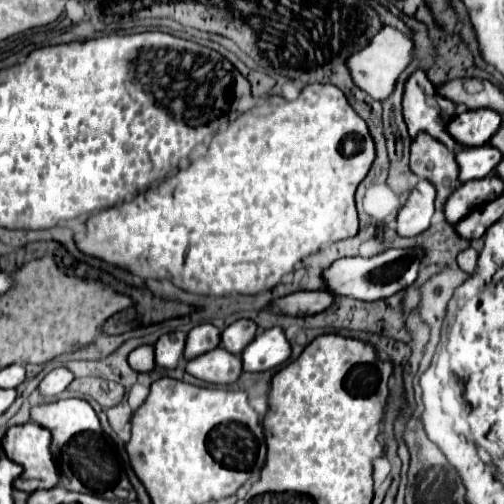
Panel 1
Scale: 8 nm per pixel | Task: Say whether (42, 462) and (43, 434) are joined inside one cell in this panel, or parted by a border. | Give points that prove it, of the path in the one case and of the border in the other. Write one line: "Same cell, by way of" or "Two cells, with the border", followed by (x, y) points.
Same cell, by way of (39, 448)

